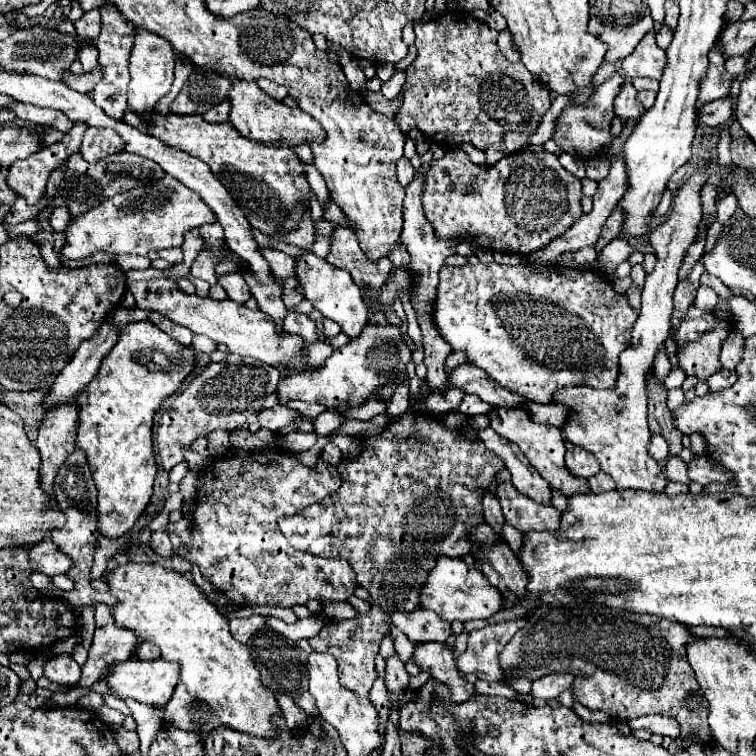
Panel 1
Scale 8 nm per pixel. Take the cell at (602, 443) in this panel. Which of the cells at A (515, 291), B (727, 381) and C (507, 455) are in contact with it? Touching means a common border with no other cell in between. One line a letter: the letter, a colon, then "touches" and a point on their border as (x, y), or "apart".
A: touches (618, 369)
B: apart
C: apart

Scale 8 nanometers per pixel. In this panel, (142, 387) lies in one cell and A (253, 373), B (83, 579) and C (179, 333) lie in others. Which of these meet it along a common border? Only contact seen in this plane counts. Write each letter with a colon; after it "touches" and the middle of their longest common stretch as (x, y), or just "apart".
A: touches (156, 457)
B: touches (94, 485)
C: touches (176, 340)

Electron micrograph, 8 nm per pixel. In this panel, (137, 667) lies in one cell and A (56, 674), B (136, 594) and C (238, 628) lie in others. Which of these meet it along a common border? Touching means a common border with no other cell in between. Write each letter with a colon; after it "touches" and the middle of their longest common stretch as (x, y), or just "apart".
A: apart
B: touches (179, 678)
C: apart

